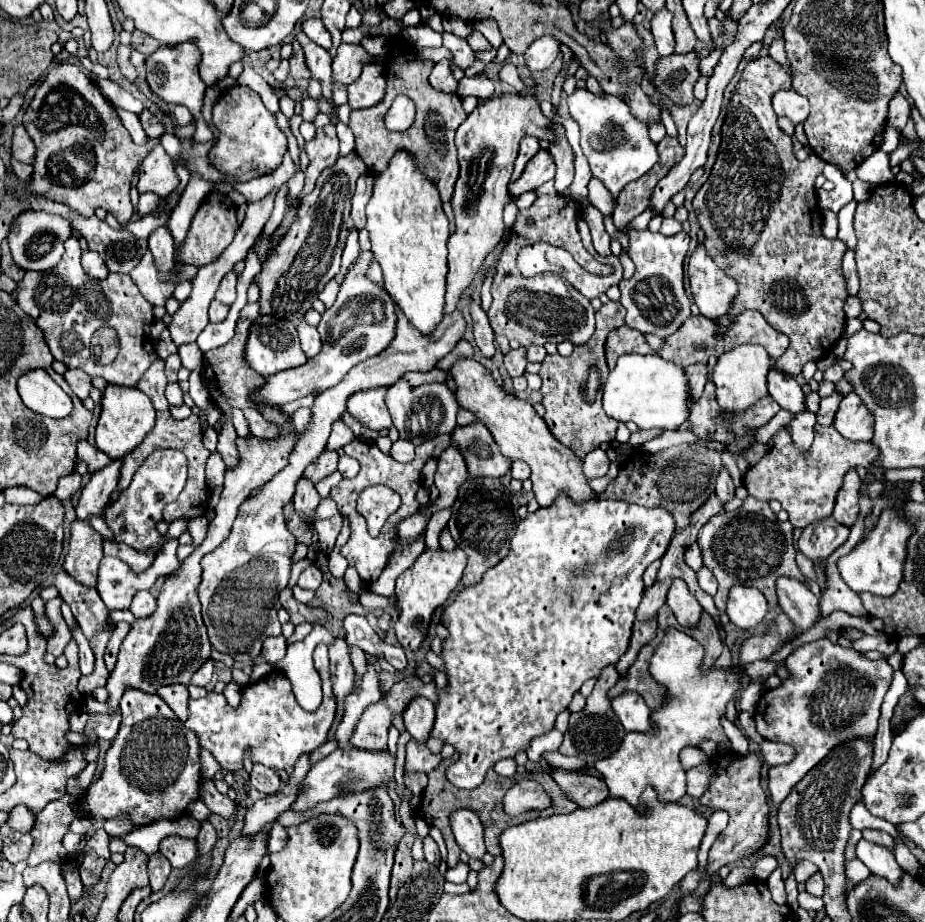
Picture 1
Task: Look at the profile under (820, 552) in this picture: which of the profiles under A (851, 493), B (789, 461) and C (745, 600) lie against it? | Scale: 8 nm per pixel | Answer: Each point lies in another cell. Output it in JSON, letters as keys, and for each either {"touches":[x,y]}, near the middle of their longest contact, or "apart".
{"A":{"touches":[840,522]},"B":{"touches":[818,521]},"C":"apart"}

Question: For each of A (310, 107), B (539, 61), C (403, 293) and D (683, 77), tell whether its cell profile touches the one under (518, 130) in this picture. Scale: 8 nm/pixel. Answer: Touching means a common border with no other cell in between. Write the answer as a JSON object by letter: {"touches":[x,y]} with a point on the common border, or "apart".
{"A":"apart","B":"apart","C":{"touches":[446,274]},"D":"apart"}

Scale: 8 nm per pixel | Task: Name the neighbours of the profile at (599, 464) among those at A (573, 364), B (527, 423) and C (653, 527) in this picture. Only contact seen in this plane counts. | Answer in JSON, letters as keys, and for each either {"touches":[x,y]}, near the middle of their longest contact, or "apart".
{"A":{"touches":[590,452]},"B":{"touches":[582,469]},"C":"apart"}

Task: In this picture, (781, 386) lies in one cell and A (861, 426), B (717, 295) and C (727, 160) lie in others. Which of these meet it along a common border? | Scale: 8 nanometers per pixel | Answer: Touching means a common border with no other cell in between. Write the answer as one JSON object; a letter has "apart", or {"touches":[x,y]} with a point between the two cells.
{"A":"apart","B":"apart","C":{"touches":[783,372]}}

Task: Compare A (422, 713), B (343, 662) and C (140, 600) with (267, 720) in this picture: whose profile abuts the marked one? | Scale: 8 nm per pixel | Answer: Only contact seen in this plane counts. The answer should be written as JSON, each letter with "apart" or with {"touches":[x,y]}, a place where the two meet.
{"A":"apart","B":{"touches":[332,693]},"C":"apart"}

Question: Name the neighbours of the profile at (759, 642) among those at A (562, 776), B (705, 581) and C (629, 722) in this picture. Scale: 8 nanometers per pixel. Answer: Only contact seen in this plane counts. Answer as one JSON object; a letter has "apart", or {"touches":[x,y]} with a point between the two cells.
{"A":{"touches":[586,771]},"B":"apart","C":{"touches":[644,732]}}

